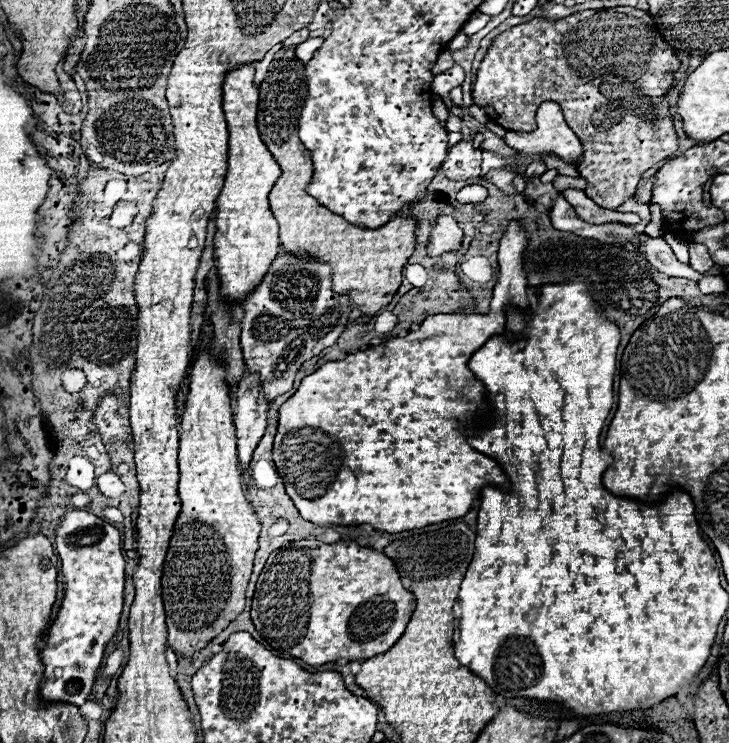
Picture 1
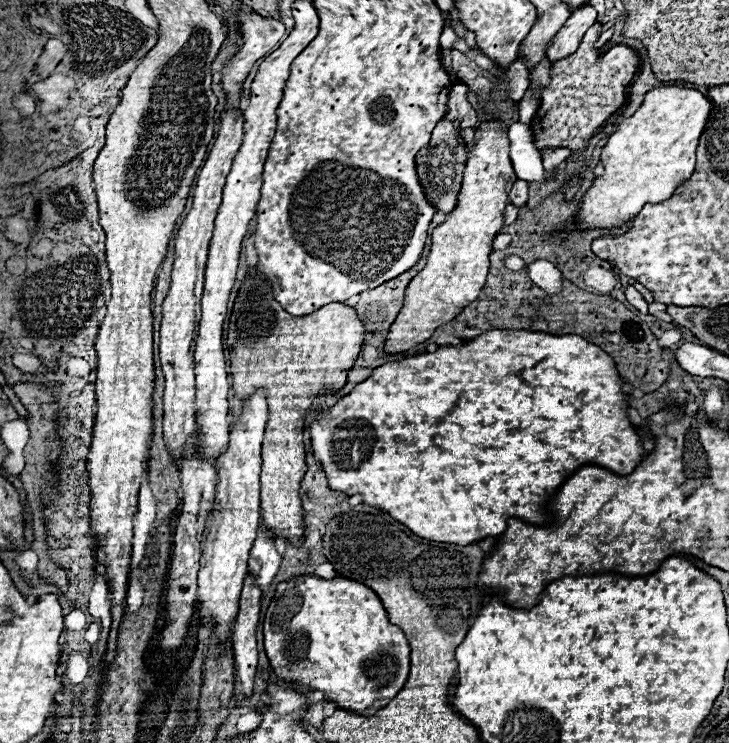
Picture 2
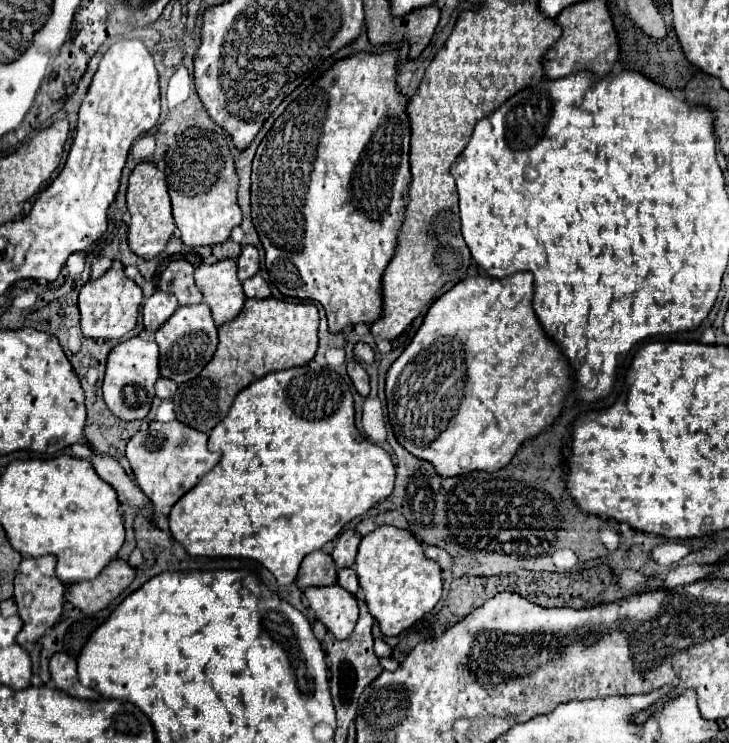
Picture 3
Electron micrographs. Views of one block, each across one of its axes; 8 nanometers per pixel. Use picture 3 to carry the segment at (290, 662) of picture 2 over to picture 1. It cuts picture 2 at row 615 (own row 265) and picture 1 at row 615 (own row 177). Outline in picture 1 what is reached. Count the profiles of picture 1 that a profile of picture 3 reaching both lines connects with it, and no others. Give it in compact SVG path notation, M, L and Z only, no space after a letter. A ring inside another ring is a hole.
M300 540L274 550L266 560L252 602L252 622L274 650L296 656L310 666L322 666L340 658L368 660L392 648L404 634L414 612L412 600L414 594L402 586L400 574L386 554L344 540L334 544Z

